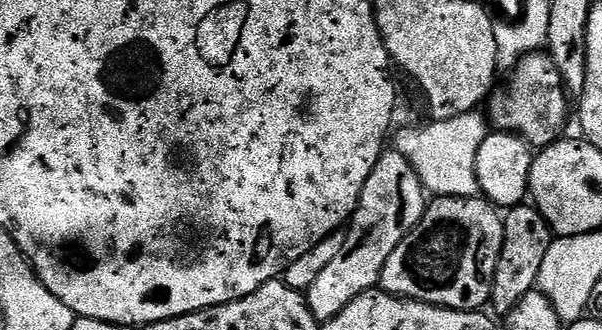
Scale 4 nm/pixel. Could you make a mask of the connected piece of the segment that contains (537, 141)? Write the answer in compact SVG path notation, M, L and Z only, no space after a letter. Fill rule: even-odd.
M539 51L521 57L513 66L510 77L510 90L507 93L491 92L488 97L490 113L488 121L495 130L503 133L516 133L532 147L545 147L559 140L566 129L566 116L571 116L566 86L549 52Z

